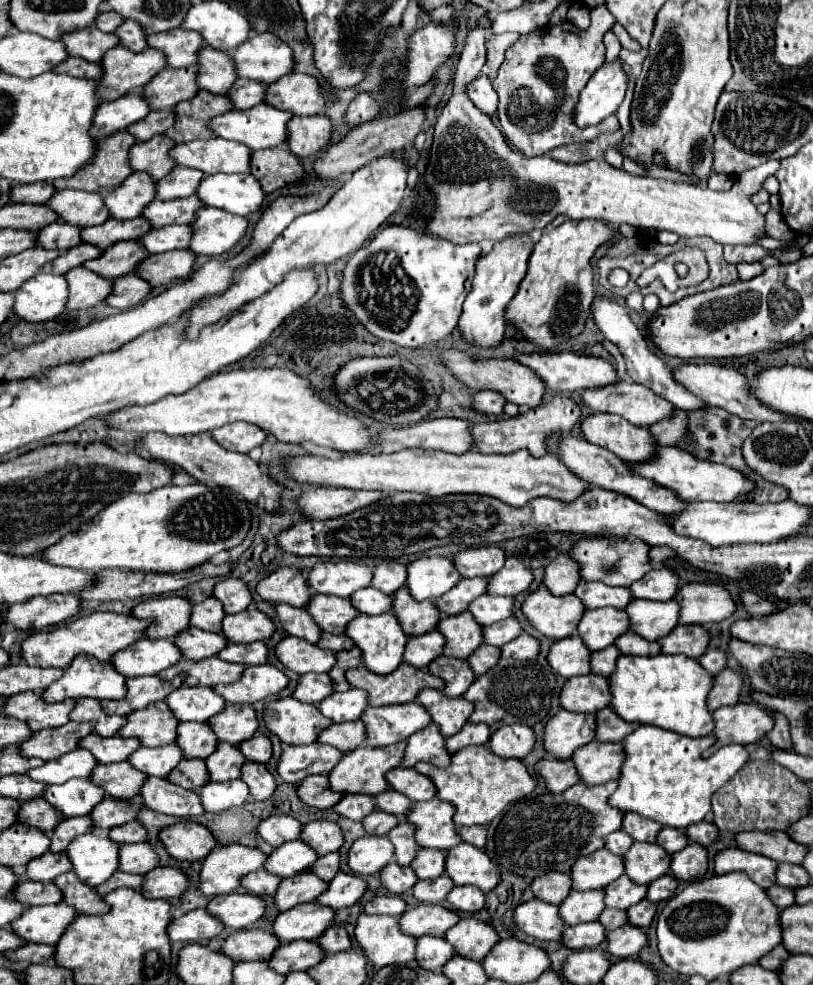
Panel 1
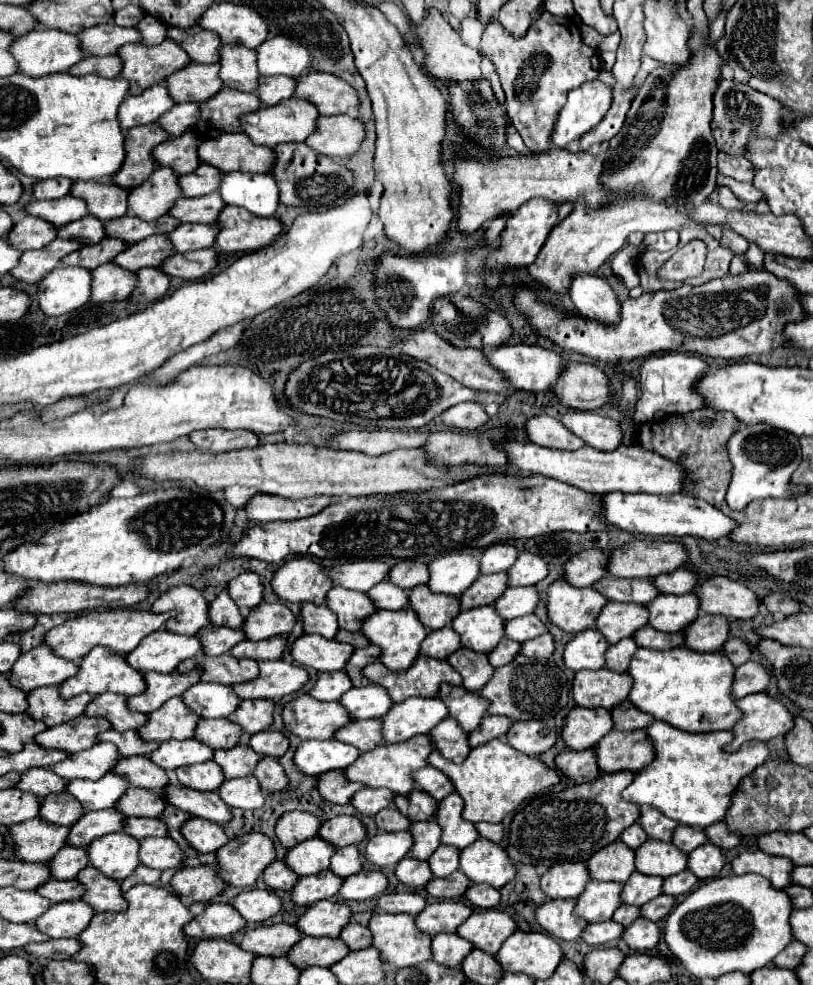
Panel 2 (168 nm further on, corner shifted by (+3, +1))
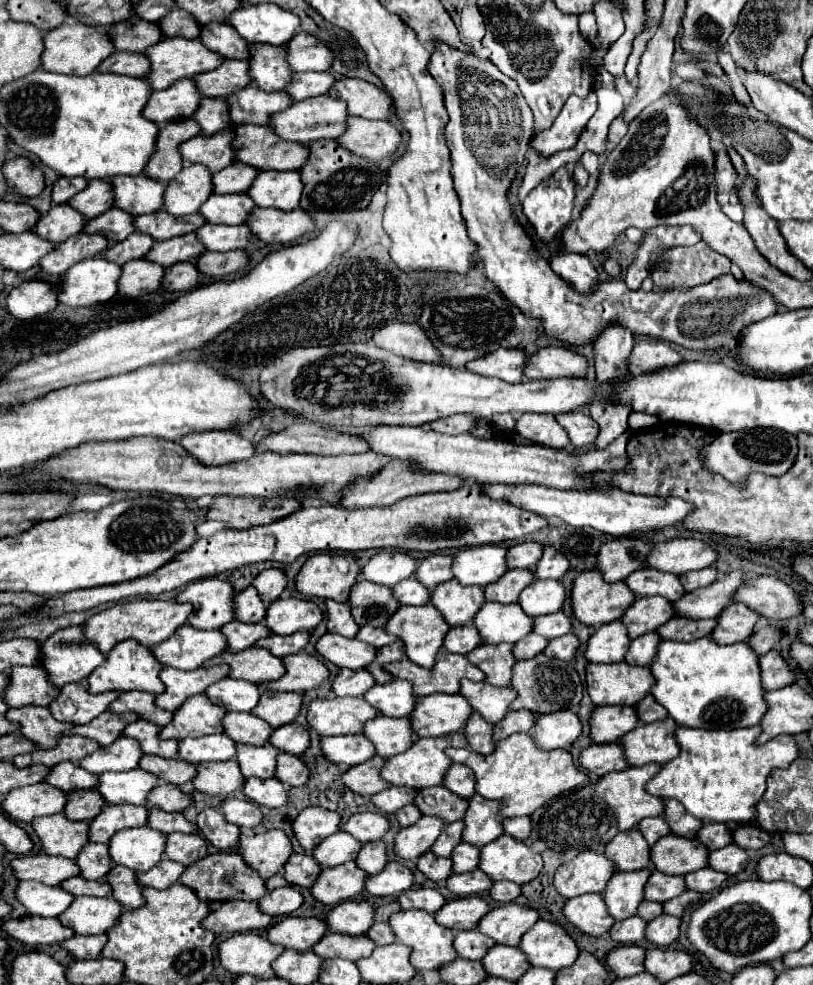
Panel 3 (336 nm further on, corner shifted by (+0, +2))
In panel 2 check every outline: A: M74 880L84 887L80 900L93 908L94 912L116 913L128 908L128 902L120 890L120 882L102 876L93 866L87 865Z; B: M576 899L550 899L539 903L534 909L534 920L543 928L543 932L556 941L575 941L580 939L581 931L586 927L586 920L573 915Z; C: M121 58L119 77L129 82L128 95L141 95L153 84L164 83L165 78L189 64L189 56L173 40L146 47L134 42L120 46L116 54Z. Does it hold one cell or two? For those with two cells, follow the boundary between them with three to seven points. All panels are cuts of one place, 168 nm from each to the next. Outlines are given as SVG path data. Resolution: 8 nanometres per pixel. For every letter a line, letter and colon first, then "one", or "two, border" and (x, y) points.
A: one
B: one
C: one

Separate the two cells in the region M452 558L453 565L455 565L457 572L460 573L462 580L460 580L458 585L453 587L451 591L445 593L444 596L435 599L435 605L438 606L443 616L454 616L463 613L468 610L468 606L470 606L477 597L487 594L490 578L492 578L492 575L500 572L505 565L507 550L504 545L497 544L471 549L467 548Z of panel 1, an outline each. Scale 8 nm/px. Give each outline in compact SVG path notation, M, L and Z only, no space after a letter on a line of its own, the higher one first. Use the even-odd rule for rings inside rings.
M504 545L466 549L453 556L453 565L462 578L487 577L500 572L507 558Z
M487 577L462 578L451 591L435 599L435 605L443 616L463 613L477 597L487 594L489 582L490 578Z

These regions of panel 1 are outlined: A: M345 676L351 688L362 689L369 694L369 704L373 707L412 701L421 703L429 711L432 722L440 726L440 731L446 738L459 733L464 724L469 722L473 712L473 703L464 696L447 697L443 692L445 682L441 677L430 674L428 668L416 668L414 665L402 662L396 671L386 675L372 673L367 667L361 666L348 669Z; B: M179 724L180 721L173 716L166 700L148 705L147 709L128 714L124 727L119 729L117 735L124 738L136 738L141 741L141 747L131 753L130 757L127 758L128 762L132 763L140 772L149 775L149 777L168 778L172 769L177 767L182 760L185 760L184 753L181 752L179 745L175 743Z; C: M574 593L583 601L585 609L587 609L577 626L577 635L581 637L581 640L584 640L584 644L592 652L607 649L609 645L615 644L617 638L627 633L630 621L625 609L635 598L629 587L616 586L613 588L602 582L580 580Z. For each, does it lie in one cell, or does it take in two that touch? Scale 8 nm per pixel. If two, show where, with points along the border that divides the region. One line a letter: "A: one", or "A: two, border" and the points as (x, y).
A: two, border (442, 690), (425, 687), (417, 694), (415, 700)
B: two, border (174, 743), (171, 742), (152, 747), (141, 746)
C: two, border (587, 610), (597, 606), (611, 606), (624, 610)

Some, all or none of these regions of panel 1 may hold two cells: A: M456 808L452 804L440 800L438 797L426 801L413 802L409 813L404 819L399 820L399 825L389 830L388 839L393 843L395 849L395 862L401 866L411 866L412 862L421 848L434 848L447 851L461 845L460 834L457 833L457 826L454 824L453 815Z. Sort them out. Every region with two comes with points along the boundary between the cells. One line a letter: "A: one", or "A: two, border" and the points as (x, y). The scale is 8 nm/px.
A: two, border (404, 819), (414, 827), (415, 841), (421, 847)

